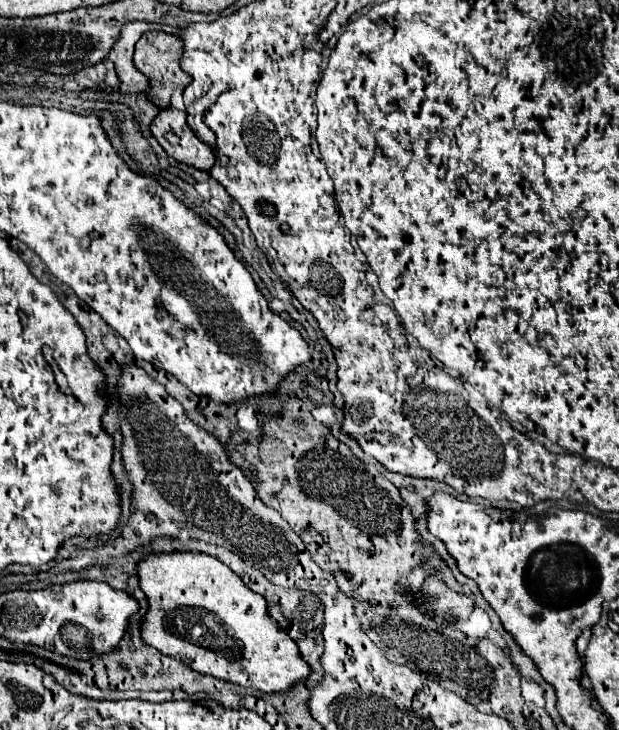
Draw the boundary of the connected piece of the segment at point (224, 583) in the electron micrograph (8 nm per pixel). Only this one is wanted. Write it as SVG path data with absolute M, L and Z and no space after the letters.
M174 552L162 556L150 554L138 564L138 576L142 590L150 600L150 610L146 612L142 624L142 638L164 656L178 658L200 674L210 674L232 684L260 690L264 694L290 692L298 682L308 680L310 664L302 658L296 642L286 634L286 630L280 628L268 614L266 600L252 592L220 560L194 552Z

